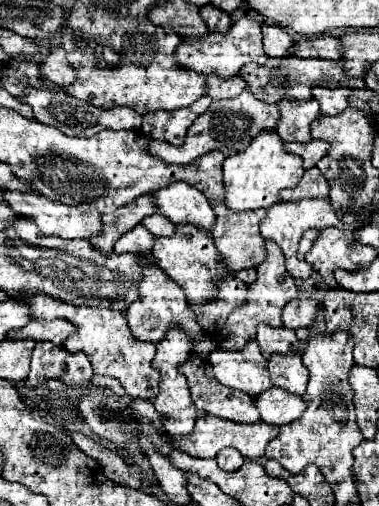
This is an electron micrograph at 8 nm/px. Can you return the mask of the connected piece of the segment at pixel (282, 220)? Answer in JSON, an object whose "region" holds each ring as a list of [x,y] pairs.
{"region":[[[307,198],[307,200],[299,200],[299,202],[283,202],[283,204],[275,204],[267,210],[267,218],[261,222],[261,236],[265,240],[273,240],[283,250],[285,260],[287,260],[287,272],[295,280],[307,280],[313,274],[313,268],[305,260],[297,258],[299,240],[309,228],[323,230],[329,224],[337,224],[337,228],[351,228],[353,230],[353,226],[347,226],[337,218],[329,198]]]}

